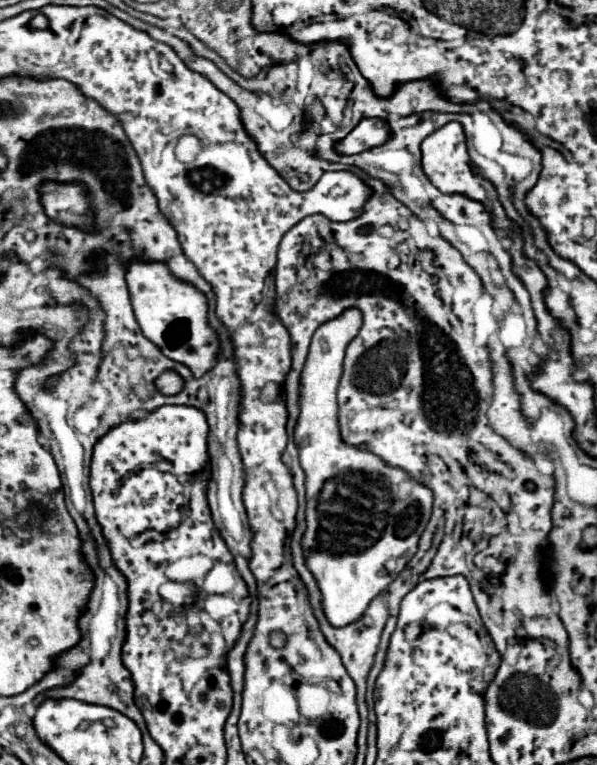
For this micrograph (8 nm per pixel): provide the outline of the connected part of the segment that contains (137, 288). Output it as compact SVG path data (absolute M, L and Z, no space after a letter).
M131 263L127 273L131 301L135 317L141 325L143 335L157 343L169 359L185 363L195 375L203 375L217 363L219 339L217 333L205 323L207 321L207 299L195 287L181 283L169 275L165 263Z

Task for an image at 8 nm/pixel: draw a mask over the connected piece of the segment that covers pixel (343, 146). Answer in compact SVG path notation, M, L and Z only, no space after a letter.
M361 119L345 139L335 143L335 151L341 155L363 153L371 147L377 147L389 139L389 129L381 119Z

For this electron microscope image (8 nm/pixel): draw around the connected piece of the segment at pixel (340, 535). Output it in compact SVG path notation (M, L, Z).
M357 309L345 311L345 315L323 323L311 341L309 355L305 359L305 367L301 371L301 387L299 387L299 419L295 425L295 445L299 449L299 463L305 471L305 489L307 489L307 531L301 539L305 565L313 573L319 591L321 603L327 621L333 627L345 627L361 619L367 605L383 591L387 585L405 569L409 559L417 551L417 541L431 517L433 493L409 479L405 471L399 467L385 467L377 455L369 455L369 451L357 451L357 447L349 447L341 443L339 423L337 423L337 385L343 371L345 347L357 335L361 327L361 313Z

